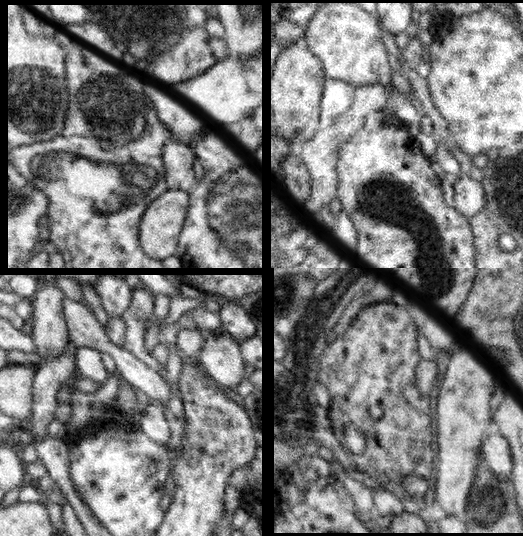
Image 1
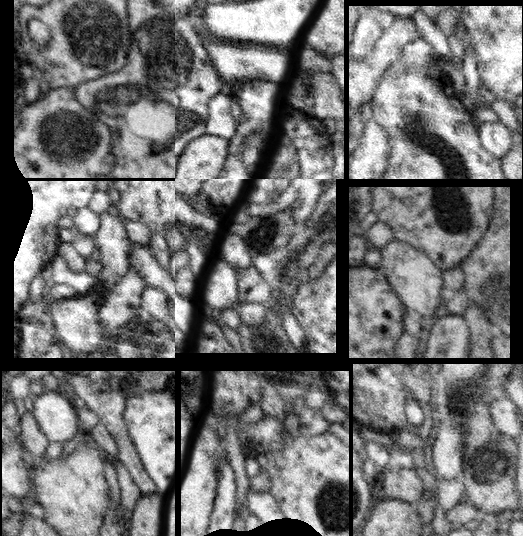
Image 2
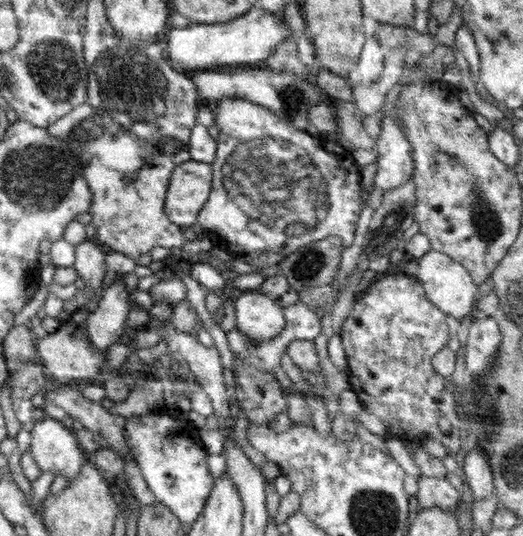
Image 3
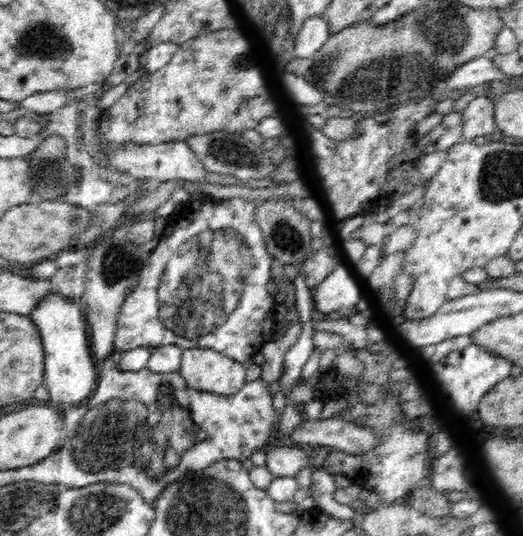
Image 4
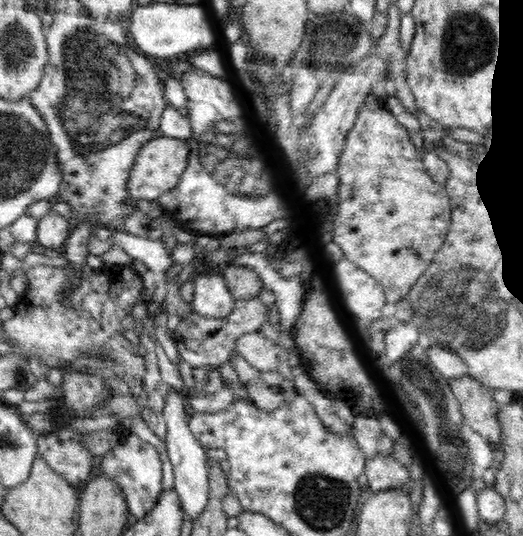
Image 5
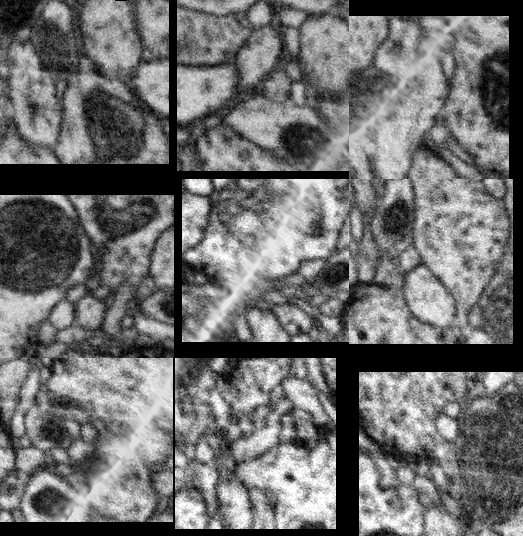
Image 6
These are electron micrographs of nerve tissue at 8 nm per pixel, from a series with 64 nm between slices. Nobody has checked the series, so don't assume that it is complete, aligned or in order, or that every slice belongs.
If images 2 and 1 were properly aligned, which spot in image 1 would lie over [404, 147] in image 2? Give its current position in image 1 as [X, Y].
[375, 223]

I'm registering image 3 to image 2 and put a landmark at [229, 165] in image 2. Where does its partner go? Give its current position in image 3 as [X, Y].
[215, 190]

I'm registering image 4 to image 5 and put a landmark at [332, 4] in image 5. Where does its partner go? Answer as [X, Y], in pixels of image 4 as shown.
[16, 180]

